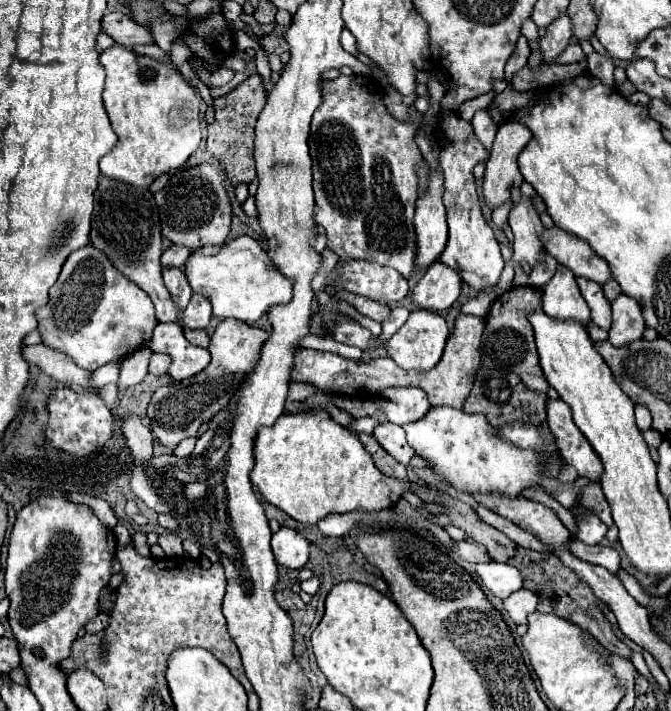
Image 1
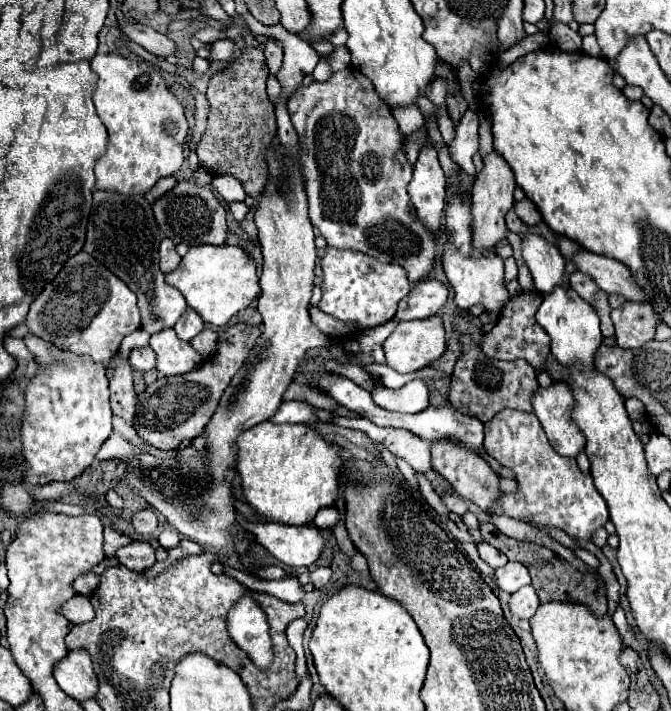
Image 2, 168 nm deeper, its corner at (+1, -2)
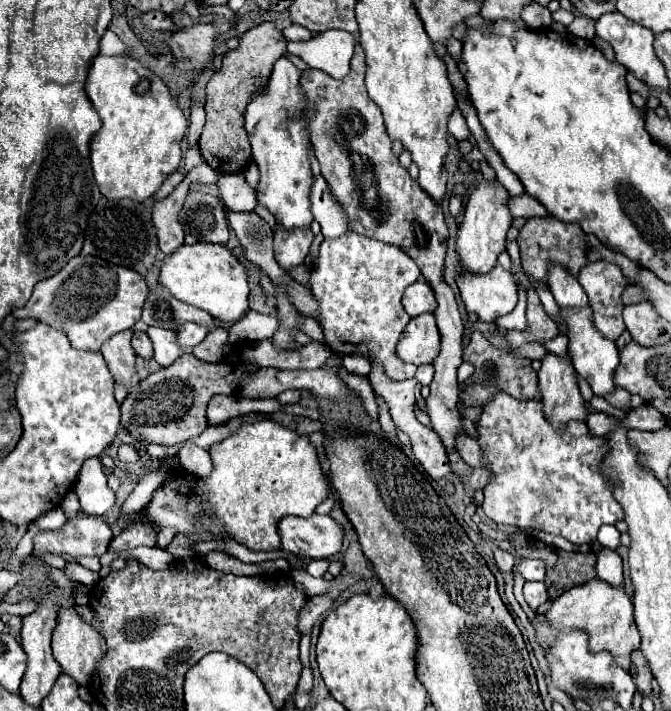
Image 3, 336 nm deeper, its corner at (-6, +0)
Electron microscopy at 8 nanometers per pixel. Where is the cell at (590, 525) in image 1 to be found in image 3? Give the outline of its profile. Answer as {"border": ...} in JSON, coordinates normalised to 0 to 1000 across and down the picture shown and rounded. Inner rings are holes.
{"border":[[[897,738],[891,747],[891,764],[918,772],[924,767],[924,747],[915,738]]]}

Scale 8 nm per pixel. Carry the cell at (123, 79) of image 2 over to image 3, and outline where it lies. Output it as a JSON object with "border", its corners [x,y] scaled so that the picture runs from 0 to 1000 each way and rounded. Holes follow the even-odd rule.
{"border":[[[146,77],[137,86],[125,125],[152,167],[149,184],[134,198],[134,229],[137,229],[140,252],[149,271],[164,283],[185,280],[185,277],[200,283],[224,280],[238,266],[244,252],[253,243],[259,243],[268,232],[268,224],[271,224],[268,201],[280,181],[277,165],[271,162],[268,150],[256,139],[244,114],[197,80]]]}

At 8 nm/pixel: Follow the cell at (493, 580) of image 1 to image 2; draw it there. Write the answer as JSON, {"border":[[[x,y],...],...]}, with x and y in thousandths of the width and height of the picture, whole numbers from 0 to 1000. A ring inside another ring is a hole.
{"border":[[[756,792],[756,795],[744,797],[744,800],[738,800],[735,817],[738,817],[738,823],[747,831],[762,837],[770,828],[776,828],[779,823],[788,823],[791,812],[788,812],[788,803],[785,803],[782,795],[776,795],[776,792]]]}

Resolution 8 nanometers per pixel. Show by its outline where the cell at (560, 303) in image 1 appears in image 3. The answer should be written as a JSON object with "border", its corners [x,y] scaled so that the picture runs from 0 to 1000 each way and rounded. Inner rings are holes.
{"border":[[[852,435],[852,440],[838,440],[835,437],[835,449],[841,451],[844,460],[844,471],[846,471],[846,496],[852,502],[855,519],[858,525],[873,533],[873,539],[882,544],[885,556],[903,558],[909,556],[918,541],[915,541],[915,519],[921,516],[921,491],[915,485],[915,480],[906,480],[903,474],[897,474],[894,468],[888,468],[888,463],[882,463],[882,435]]]}

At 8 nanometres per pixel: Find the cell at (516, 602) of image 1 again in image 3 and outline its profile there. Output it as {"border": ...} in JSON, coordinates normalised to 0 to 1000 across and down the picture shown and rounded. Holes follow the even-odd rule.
{"border":[[[787,817],[781,820],[781,842],[784,848],[799,859],[808,848],[817,845],[817,834],[814,834],[814,823],[805,817]]]}

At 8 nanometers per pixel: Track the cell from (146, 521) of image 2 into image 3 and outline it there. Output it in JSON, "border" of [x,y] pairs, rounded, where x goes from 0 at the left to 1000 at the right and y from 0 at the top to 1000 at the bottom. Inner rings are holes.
{"border":[[[203,730],[200,736],[191,736],[188,744],[176,752],[176,755],[167,755],[164,767],[161,767],[161,775],[167,778],[176,778],[176,775],[188,775],[188,772],[200,772],[206,767],[232,767],[230,761],[230,741],[221,738],[218,733],[209,733]]]}

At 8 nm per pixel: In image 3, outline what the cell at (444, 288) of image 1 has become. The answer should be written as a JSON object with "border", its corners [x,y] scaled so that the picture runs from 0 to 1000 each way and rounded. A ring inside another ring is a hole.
{"border":[[[620,395],[602,409],[599,429],[611,446],[620,446],[620,443],[629,443],[638,437],[644,440],[650,435],[650,421],[635,395]]]}

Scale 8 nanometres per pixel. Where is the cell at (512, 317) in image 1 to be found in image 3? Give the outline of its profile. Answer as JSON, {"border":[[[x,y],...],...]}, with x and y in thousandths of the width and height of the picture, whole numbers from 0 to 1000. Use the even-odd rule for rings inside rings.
{"border":[[[778,381],[773,387],[775,398],[784,406],[784,423],[787,423],[787,432],[784,432],[784,449],[787,449],[787,466],[775,468],[775,466],[757,466],[754,471],[754,480],[760,485],[760,491],[766,488],[775,488],[778,482],[790,482],[790,480],[817,480],[817,477],[826,477],[835,463],[832,457],[814,443],[808,426],[805,426],[805,418],[802,412],[796,409],[796,404],[790,399],[785,387]]]}

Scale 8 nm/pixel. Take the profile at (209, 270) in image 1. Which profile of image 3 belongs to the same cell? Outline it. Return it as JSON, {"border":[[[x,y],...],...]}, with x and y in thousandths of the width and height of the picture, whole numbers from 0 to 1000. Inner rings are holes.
{"border":[[[268,345],[259,356],[241,364],[235,398],[247,404],[262,421],[283,426],[328,451],[349,454],[370,437],[370,387],[337,345]]]}

